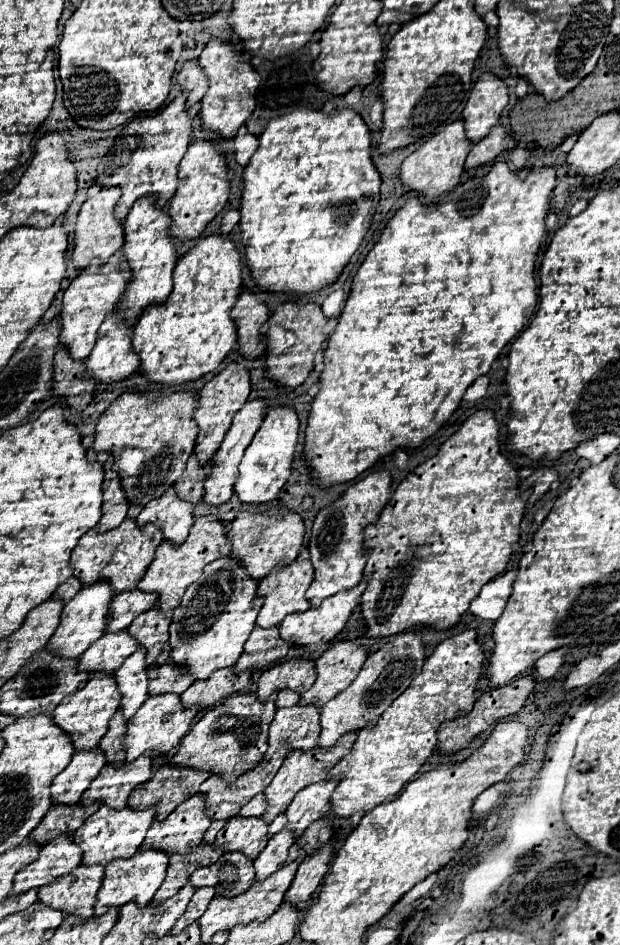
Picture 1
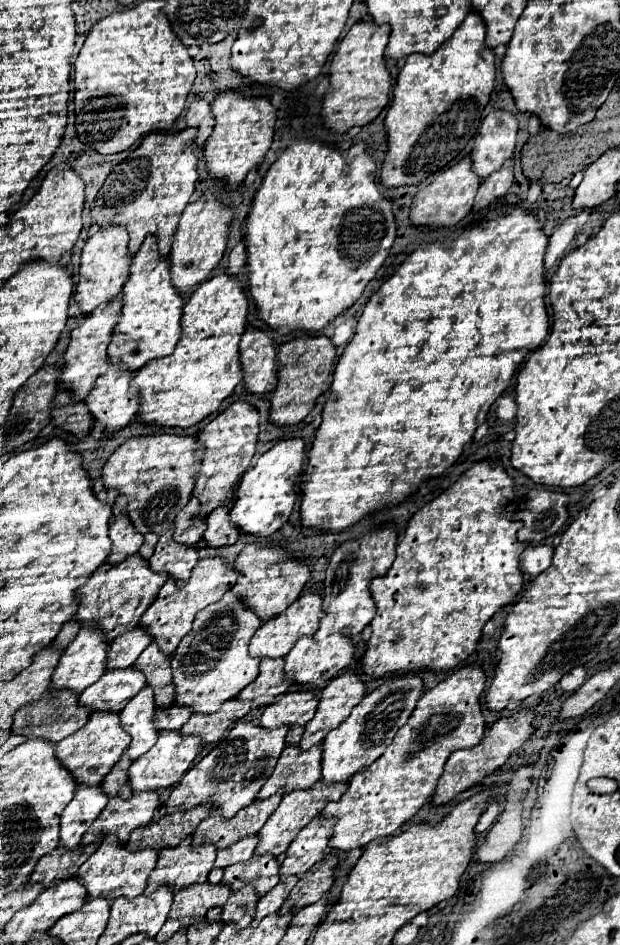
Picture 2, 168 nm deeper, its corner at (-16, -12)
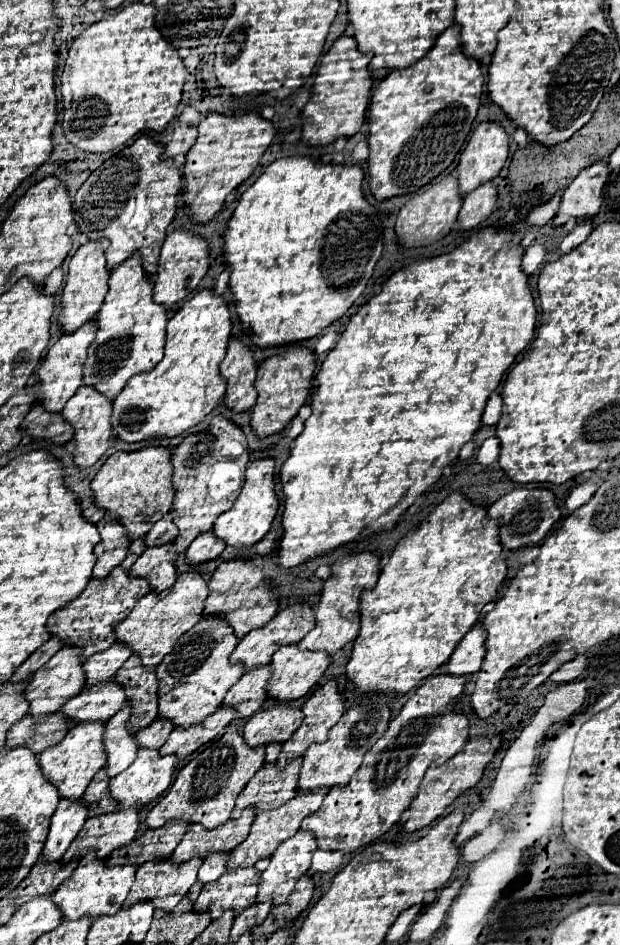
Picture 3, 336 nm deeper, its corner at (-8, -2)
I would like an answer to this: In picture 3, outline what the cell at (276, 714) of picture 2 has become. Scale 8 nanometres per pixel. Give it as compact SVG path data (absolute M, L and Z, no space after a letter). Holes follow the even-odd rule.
M274 702L268 710L258 710L244 726L244 742L252 748L286 742L302 724L302 712L286 702Z

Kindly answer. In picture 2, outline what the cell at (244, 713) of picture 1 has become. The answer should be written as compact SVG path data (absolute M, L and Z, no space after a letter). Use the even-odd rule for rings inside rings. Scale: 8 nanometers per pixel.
M238 720L232 730L228 730L226 738L220 740L194 768L190 768L184 778L172 788L170 798L166 800L168 810L188 810L198 804L214 804L214 808L222 808L222 814L232 818L240 808L252 804L268 780L272 770L280 758L284 748L288 728L264 728L252 722Z

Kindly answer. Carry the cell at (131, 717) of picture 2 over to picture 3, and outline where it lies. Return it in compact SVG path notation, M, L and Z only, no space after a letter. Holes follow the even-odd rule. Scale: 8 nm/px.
M126 704L118 714L114 714L108 722L106 722L106 732L104 732L104 746L106 746L106 770L108 770L108 778L118 776L120 772L124 772L132 760L136 758L138 746L132 738L132 734L128 734L124 722L130 718L130 706Z

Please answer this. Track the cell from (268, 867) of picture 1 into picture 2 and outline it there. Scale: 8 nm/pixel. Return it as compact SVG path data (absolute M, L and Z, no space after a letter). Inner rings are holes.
M288 876L282 882L278 882L270 892L266 892L264 896L260 896L258 906L256 906L256 918L254 918L252 924L256 924L256 920L262 920L264 916L280 910L280 906L284 904L286 896L296 886L296 882L298 882L298 876Z

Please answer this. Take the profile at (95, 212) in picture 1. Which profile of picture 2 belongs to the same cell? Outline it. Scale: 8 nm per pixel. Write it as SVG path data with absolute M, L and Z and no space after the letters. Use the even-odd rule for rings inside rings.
M110 224L108 228L100 228L94 236L88 238L82 250L80 262L80 278L76 286L76 302L80 304L82 312L88 314L92 308L112 300L116 294L122 292L128 276L130 276L132 254L128 250L128 230L122 224Z

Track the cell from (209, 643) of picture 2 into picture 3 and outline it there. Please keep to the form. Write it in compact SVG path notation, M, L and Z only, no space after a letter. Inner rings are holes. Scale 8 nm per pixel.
M202 618L188 634L180 638L162 664L156 666L158 678L158 716L170 720L178 728L190 728L214 714L226 692L242 678L240 666L230 666L230 654L238 640L222 618Z

